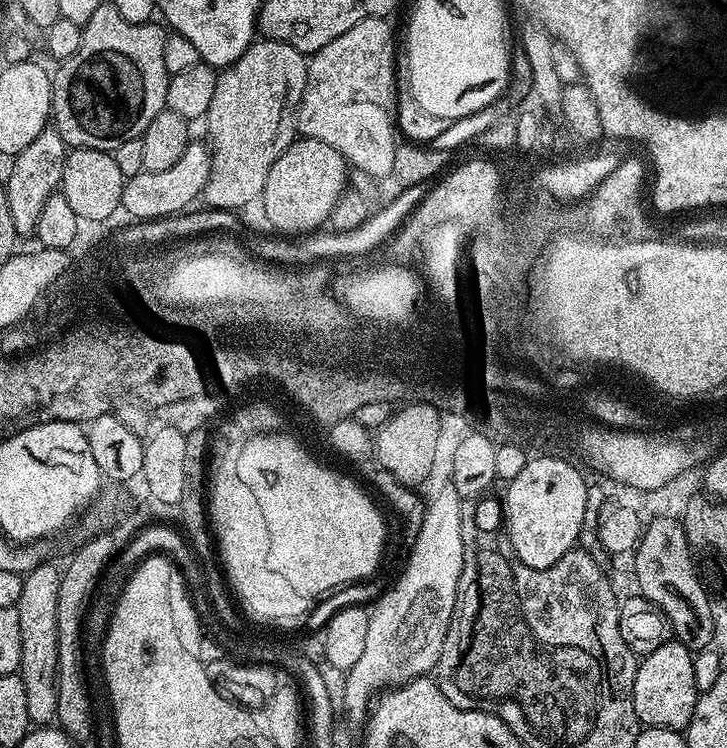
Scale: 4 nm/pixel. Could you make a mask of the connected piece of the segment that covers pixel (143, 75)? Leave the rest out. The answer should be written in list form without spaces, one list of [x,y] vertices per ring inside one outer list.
[[[110,2],[98,6],[98,10],[90,14],[90,18],[82,25],[82,43],[78,45],[78,51],[70,54],[70,58],[66,58],[52,76],[50,120],[64,139],[65,145],[115,153],[122,142],[139,140],[146,126],[154,122],[158,113],[165,111],[169,75],[166,62],[162,62],[166,32],[161,28],[156,22],[126,22],[126,18],[122,18],[122,14],[118,14],[118,10]]]

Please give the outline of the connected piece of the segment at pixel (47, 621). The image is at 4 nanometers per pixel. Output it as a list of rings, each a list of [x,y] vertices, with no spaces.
[[[51,562],[39,564],[24,576],[22,598],[16,603],[18,630],[22,630],[22,658],[19,676],[26,686],[26,710],[30,710],[33,725],[48,726],[55,721],[58,694],[58,586],[61,569]]]

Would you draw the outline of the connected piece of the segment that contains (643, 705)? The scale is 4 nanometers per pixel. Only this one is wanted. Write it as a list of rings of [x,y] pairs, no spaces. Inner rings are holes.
[[[673,638],[667,640],[658,650],[647,653],[637,663],[634,678],[634,710],[641,725],[649,728],[687,729],[694,714],[698,695],[696,688],[696,664],[693,653]]]

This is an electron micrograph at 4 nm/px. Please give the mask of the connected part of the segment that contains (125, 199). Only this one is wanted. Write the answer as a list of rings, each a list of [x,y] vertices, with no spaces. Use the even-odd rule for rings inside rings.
[[[189,142],[186,150],[182,150],[182,158],[178,158],[178,162],[170,166],[170,170],[143,171],[137,176],[127,177],[122,190],[120,208],[128,211],[132,220],[157,220],[191,209],[201,199],[211,165],[212,153],[209,145],[204,142]]]

